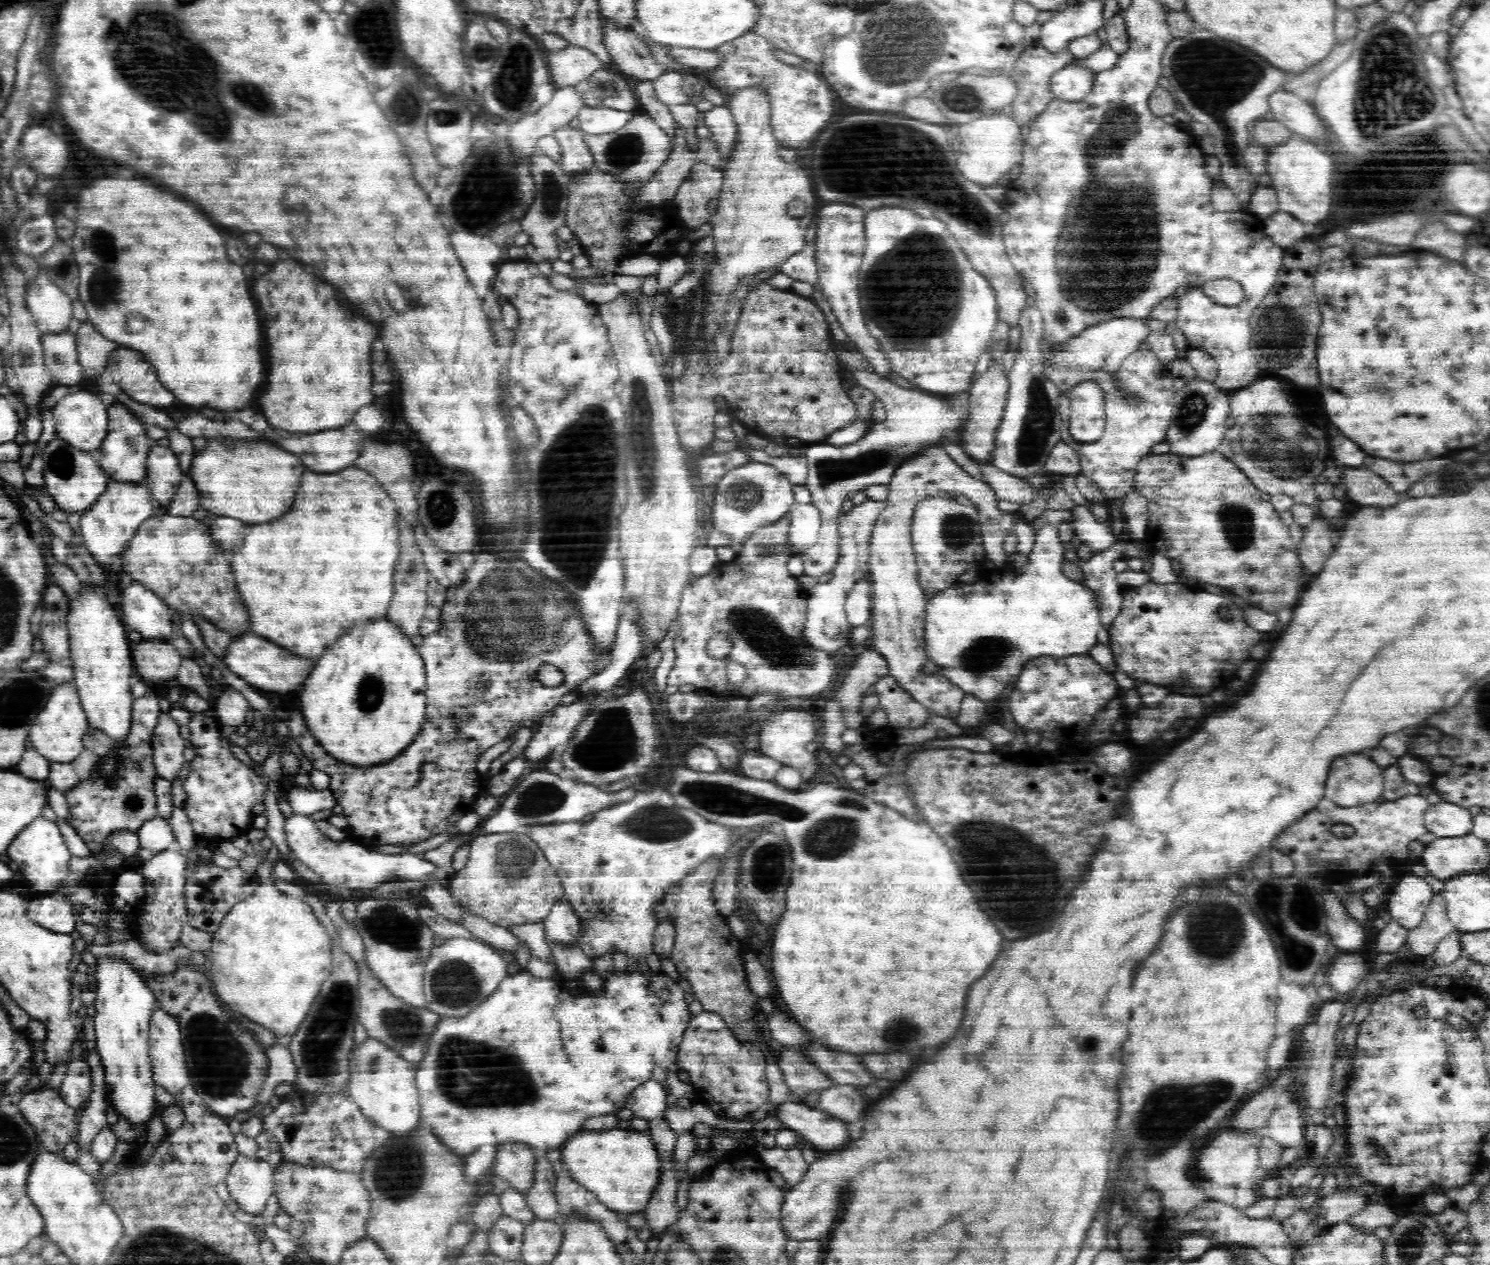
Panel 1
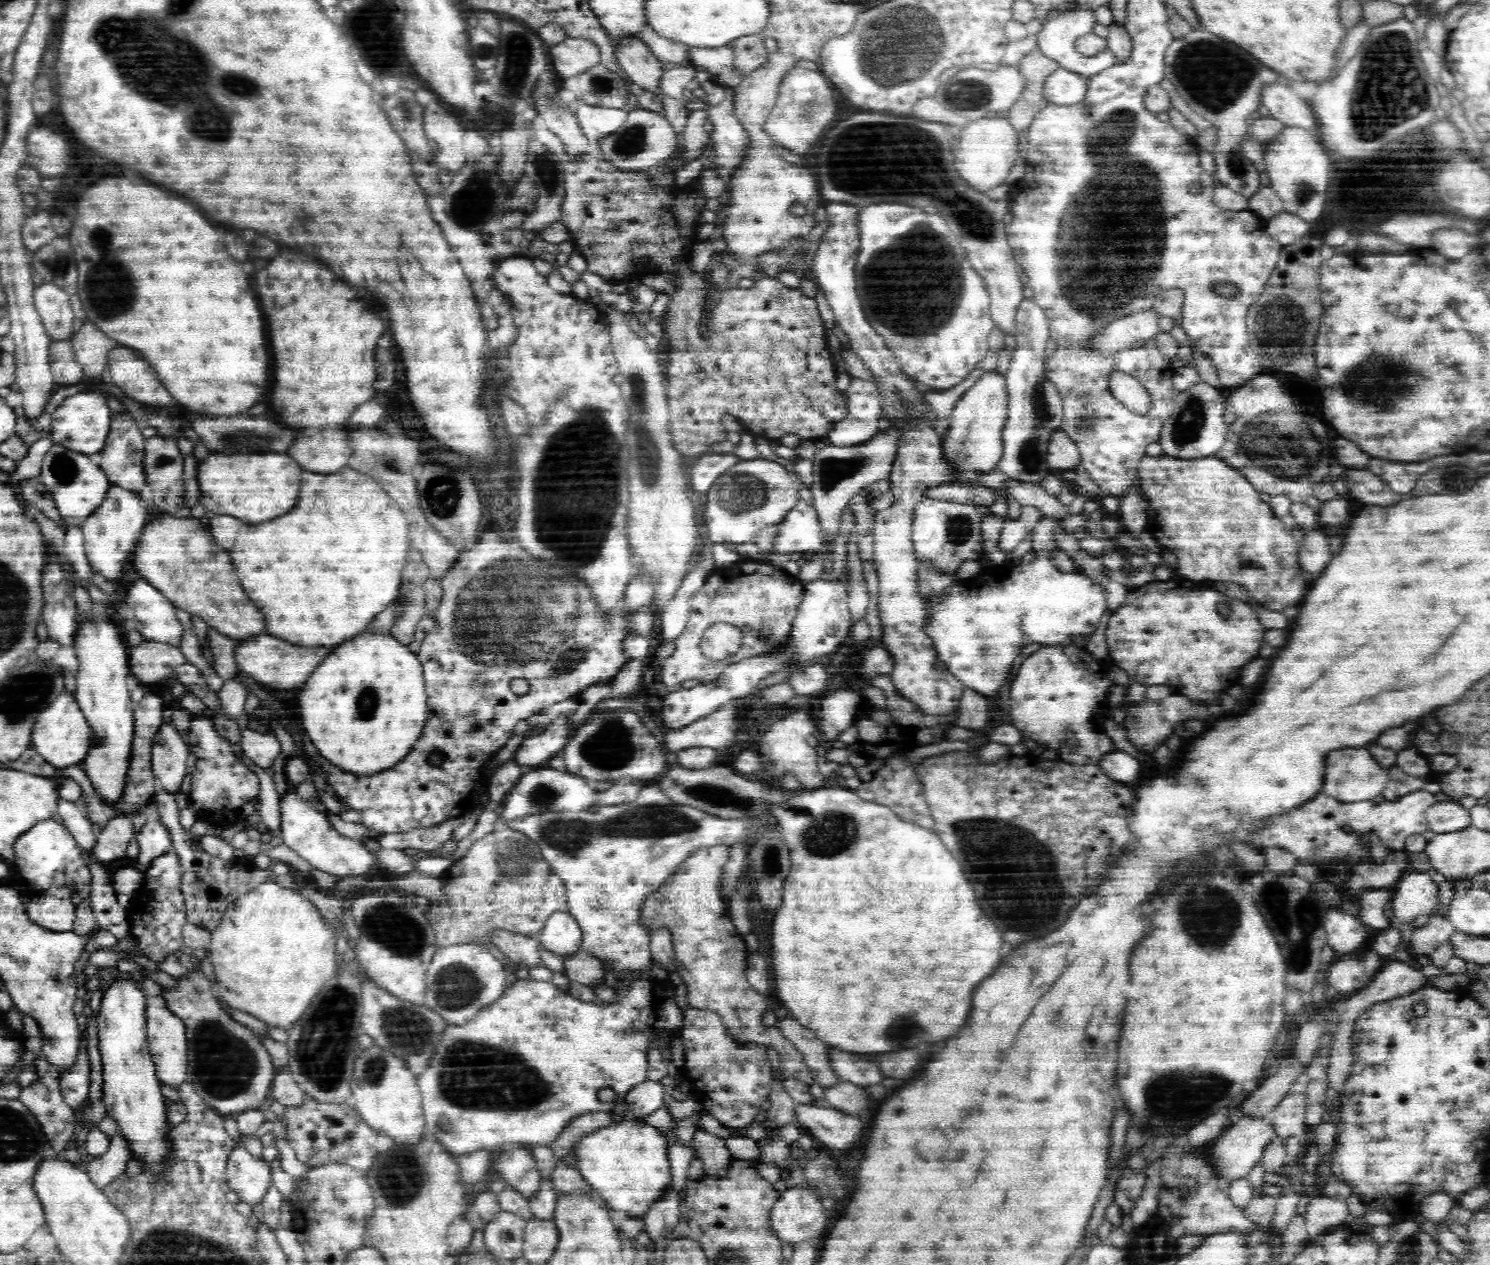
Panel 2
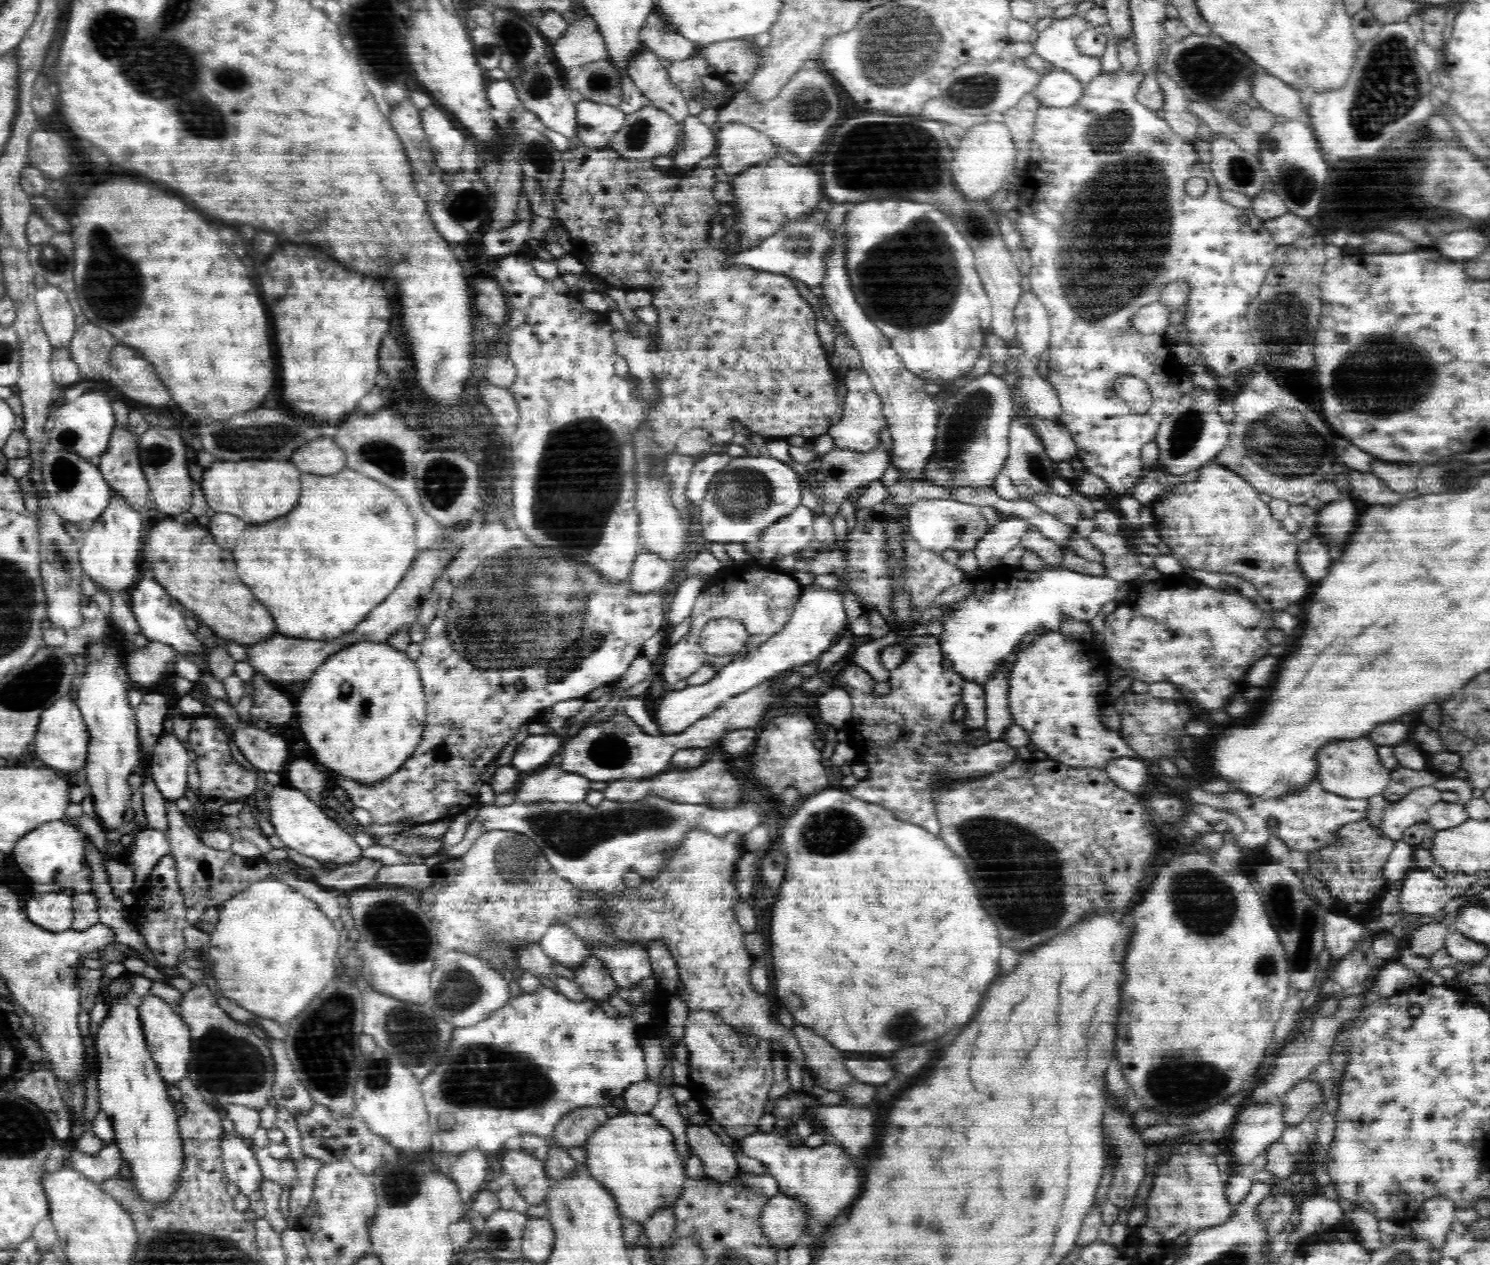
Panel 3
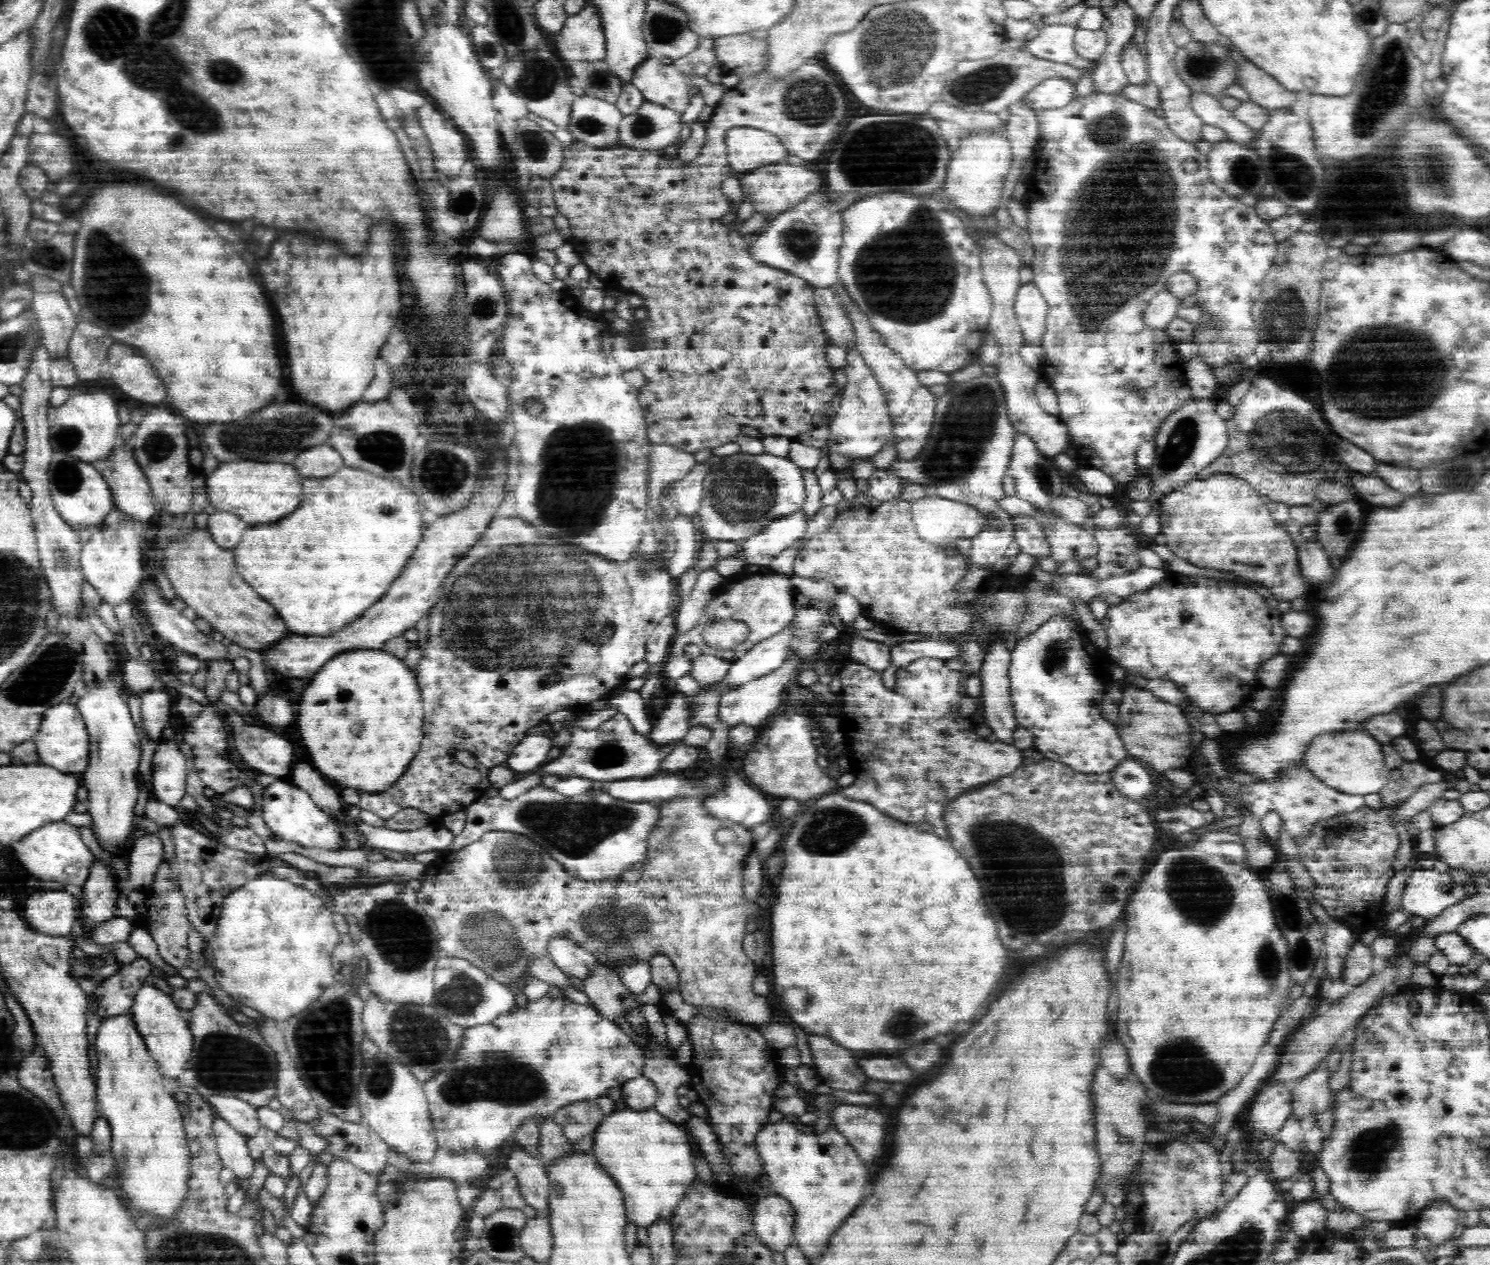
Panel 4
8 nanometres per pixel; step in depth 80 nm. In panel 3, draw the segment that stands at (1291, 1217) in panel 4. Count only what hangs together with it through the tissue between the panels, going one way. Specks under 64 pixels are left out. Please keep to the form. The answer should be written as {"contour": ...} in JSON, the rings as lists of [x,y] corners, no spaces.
{"contour":[[[1315,1193],[1299,1206],[1300,1229],[1304,1229],[1306,1235],[1318,1231],[1334,1229],[1340,1226],[1347,1210],[1336,1199],[1327,1199],[1324,1194]]]}

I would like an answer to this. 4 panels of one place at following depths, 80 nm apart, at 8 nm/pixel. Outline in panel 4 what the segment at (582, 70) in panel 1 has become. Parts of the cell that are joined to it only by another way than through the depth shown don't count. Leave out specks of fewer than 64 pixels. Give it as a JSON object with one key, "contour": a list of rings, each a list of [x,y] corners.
{"contour":[[[587,3],[585,8],[574,16],[569,16],[564,28],[556,35],[556,52],[566,63],[570,61],[604,61],[607,54],[604,30],[600,21],[600,11]]]}

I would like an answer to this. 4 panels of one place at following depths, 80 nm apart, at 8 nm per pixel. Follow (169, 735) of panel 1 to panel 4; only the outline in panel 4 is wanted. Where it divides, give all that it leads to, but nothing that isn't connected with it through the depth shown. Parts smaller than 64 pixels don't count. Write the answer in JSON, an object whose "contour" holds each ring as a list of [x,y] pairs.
{"contour":[[[161,740],[154,752],[152,761],[152,794],[156,799],[170,805],[178,806],[178,802],[186,796],[186,756],[182,754],[176,740]]]}

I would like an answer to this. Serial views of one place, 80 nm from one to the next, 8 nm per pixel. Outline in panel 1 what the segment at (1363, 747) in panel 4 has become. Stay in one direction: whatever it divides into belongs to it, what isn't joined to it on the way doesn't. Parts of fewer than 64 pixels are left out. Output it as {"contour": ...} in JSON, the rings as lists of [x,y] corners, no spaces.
{"contour":[[[1364,754],[1336,758],[1326,782],[1327,799],[1348,808],[1380,801],[1385,783],[1383,769]]]}

